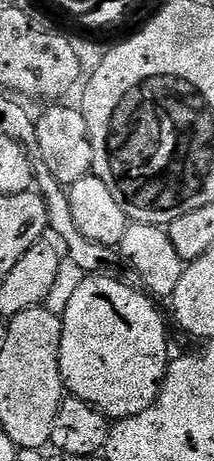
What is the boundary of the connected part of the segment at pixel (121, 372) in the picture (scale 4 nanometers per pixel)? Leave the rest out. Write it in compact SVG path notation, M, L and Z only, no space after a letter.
M87 276L84 282L80 282L76 294L72 294L61 315L60 374L65 391L78 400L88 402L114 422L144 414L144 410L156 402L172 359L170 340L166 337L166 320L158 313L154 305L157 303L145 291L129 288L124 281L122 278L113 280L107 276Z

